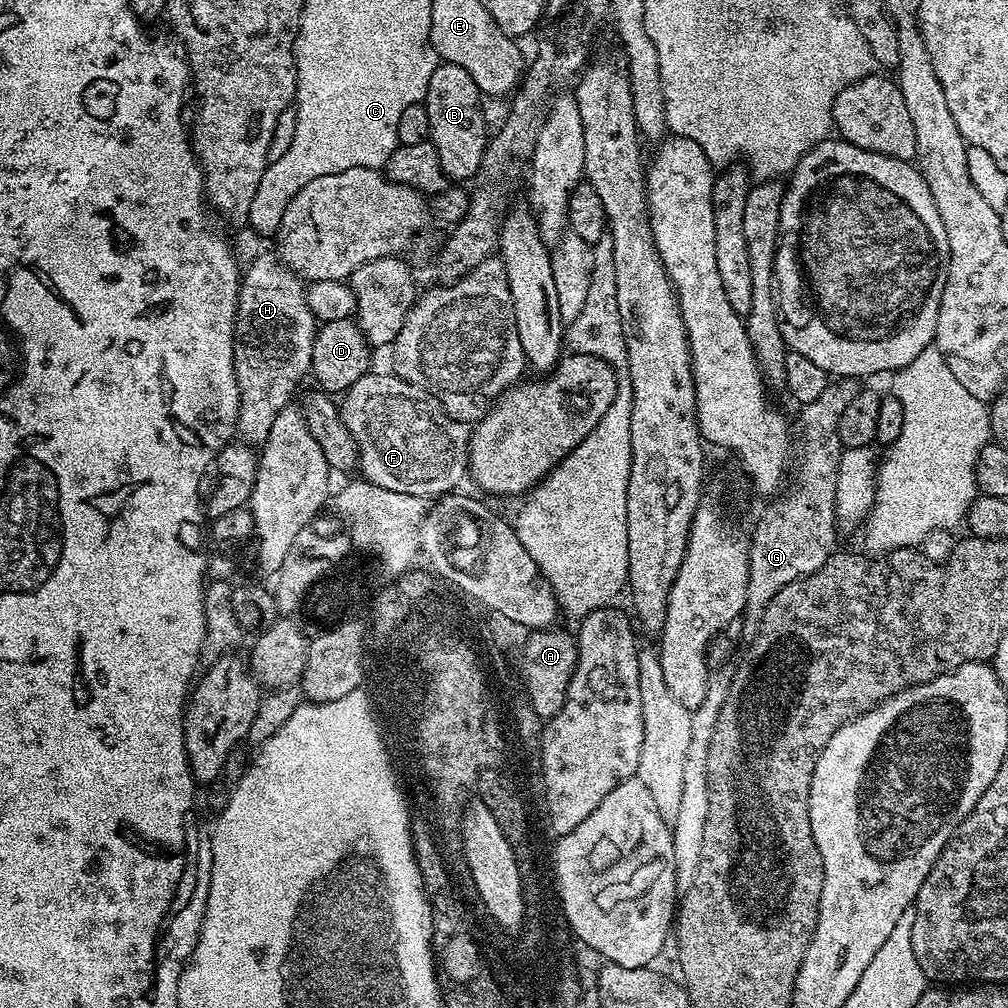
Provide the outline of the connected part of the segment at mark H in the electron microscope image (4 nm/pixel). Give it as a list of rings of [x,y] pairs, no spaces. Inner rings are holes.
[[[275,255],[260,256],[243,269],[234,330],[234,374],[240,395],[236,436],[243,443],[263,446],[274,418],[289,407],[300,379],[311,373],[317,327],[306,302],[305,281]]]

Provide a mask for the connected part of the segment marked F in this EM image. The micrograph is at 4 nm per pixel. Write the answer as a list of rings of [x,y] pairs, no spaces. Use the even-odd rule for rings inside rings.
[[[370,370],[362,378],[358,378],[358,382],[354,382],[354,386],[350,386],[348,391],[343,393],[342,399],[339,401],[338,407],[340,410],[340,417],[346,426],[346,430],[350,432],[356,443],[356,449],[360,451],[360,458],[358,461],[358,468],[363,479],[368,480],[374,486],[382,486],[386,490],[394,490],[398,494],[410,494],[411,496],[422,496],[425,498],[439,498],[447,496],[460,484],[460,479],[465,479],[468,472],[468,438],[470,435],[469,425],[451,420],[442,410],[442,406],[430,393],[424,388],[414,386],[410,382],[406,382],[401,376],[389,374],[387,371],[376,372],[377,370]]]

